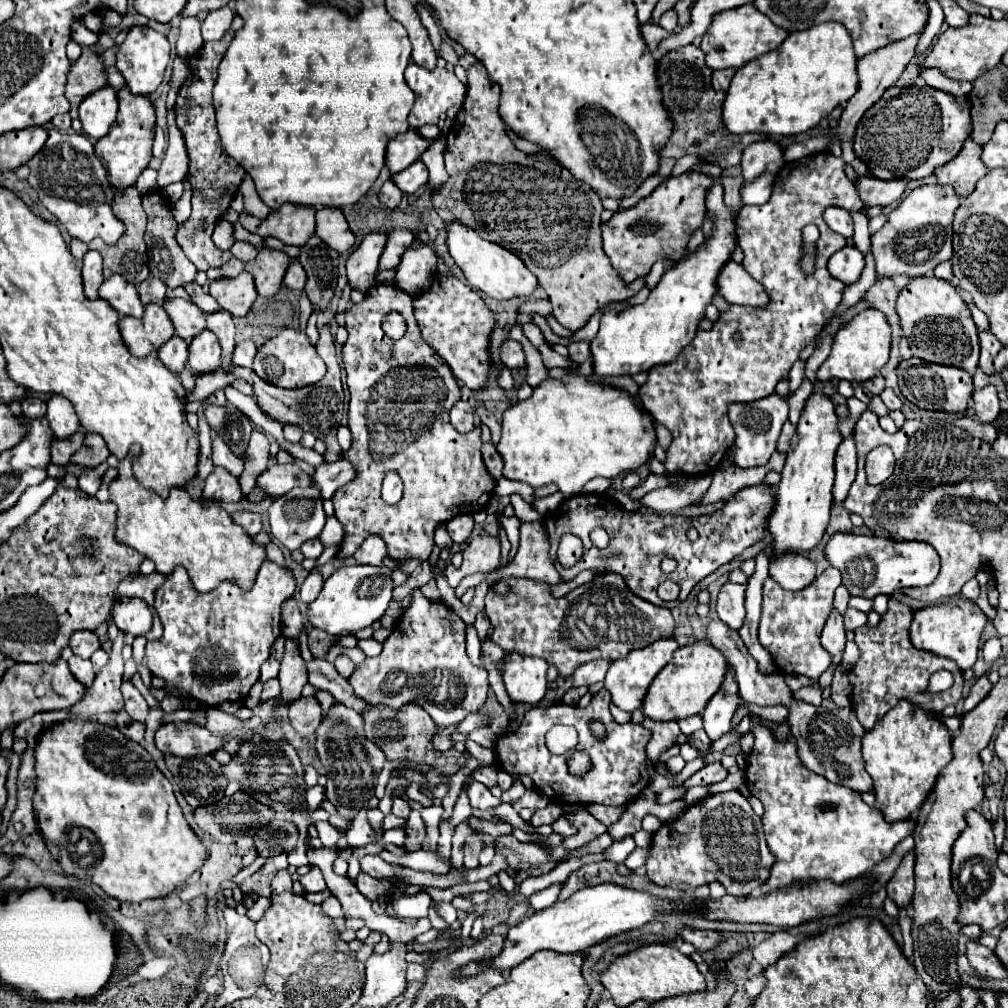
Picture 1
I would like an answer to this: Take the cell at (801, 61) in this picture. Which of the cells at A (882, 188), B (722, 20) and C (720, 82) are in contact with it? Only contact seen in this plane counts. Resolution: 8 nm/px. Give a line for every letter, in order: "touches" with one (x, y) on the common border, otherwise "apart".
A: apart
B: touches (764, 53)
C: touches (730, 80)

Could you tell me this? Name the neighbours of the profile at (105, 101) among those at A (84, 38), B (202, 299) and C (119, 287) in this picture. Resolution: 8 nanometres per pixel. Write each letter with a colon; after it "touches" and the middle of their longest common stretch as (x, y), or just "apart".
A: apart
B: apart
C: apart

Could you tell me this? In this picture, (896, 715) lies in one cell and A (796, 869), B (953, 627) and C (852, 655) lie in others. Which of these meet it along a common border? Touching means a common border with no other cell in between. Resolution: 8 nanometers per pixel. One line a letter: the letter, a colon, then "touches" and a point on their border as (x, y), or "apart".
A: touches (893, 821)
B: apart
C: apart

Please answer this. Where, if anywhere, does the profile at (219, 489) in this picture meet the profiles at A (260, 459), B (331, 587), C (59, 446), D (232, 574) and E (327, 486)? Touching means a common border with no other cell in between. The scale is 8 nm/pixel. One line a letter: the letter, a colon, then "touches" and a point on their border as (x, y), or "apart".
A: touches (240, 488)
B: apart
C: apart
D: touches (210, 501)
E: apart

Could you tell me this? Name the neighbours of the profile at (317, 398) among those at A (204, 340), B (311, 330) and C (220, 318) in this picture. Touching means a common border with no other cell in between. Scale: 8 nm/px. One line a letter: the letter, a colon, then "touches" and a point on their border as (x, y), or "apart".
A: touches (207, 371)
B: touches (318, 338)
C: touches (224, 370)

